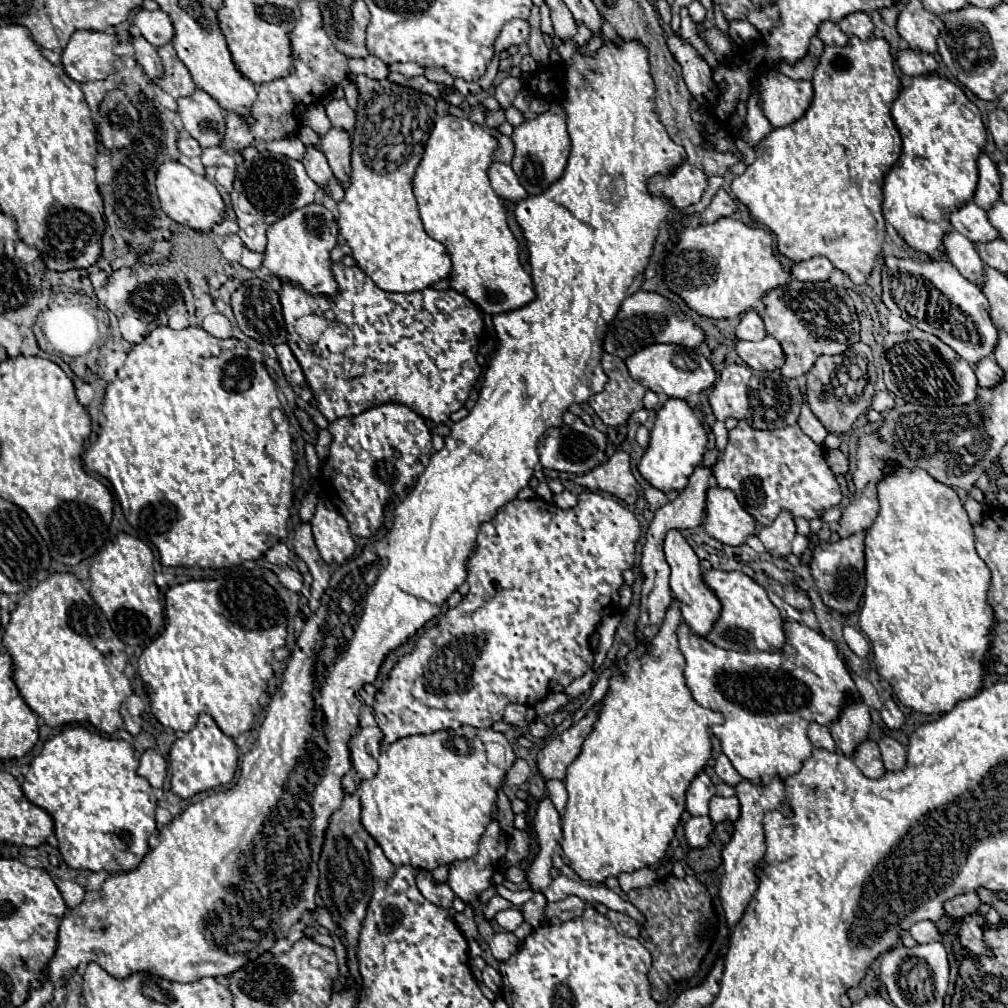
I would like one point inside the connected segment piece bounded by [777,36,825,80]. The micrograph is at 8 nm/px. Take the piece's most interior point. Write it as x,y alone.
803,69

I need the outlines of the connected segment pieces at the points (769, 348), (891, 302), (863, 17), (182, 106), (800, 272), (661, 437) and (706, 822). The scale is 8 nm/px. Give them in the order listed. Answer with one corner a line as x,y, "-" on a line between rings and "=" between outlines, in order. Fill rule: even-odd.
767,336
759,342
739,340
737,354
753,370
779,370
785,364
785,354
781,352
781,344
773,336
=
885,258
883,302
893,314
905,318
915,328
941,338
969,364
991,356
997,346
997,328
989,318
985,294
979,286
963,278
945,258
933,258
925,264
917,264
909,258
=
855,12
855,14
845,16
839,22
839,26
847,36
857,36
861,40
869,40
873,36
873,22
871,22
869,14
865,14
865,12
=
197,90
187,98
179,98
179,116
183,120
183,128
203,146
217,146
225,136
225,120
223,110
217,100
213,100
207,92
=
809,258
803,262
797,262
791,268
793,278
803,282
817,282
817,280
829,280
829,274
835,270
835,266
827,258
=
667,398
667,402
657,410
649,446
639,462
639,472
647,482
651,482
655,488
663,492
683,490
693,470
701,464
705,448
707,448
707,430
699,410
689,406
687,400
=
699,816
699,818
689,818
685,822
685,836
689,846
693,848
703,848
709,844
709,836
713,832
713,822
707,816

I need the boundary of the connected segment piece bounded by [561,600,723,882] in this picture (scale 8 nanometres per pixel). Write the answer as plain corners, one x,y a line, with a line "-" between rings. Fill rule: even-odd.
673,600
655,638
649,644
639,642
623,660
615,662
609,692
601,700
597,722
587,734
581,754
567,768
565,788
569,800
563,816
561,848
567,864
585,882
605,882
609,876
657,864
665,856
681,814
685,812
685,792
691,780
711,758
709,728
721,724
723,716
721,712
699,706
685,684
685,658
677,642
681,622
679,604

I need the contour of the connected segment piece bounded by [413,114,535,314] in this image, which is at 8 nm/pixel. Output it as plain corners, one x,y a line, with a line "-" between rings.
451,114
436,117
433,132
425,146
423,160
413,176
413,192
419,204
425,232
449,250
453,262
453,272
449,278
451,288
465,294
475,304
479,304
487,314
517,310
535,298
533,280
519,262
519,244
513,232
509,230
503,202
489,184
487,170
493,162
495,148
497,140
489,132
485,132
479,124

